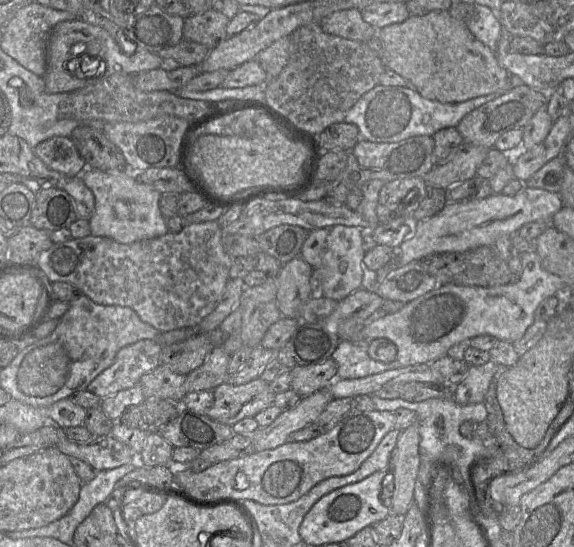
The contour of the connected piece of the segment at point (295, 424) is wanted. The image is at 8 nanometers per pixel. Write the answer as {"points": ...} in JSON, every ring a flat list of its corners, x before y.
{"points":[[329,388,302,397,295,407,285,409,270,425,252,434,253,450,264,451,285,444,296,431,314,423,332,399]]}

